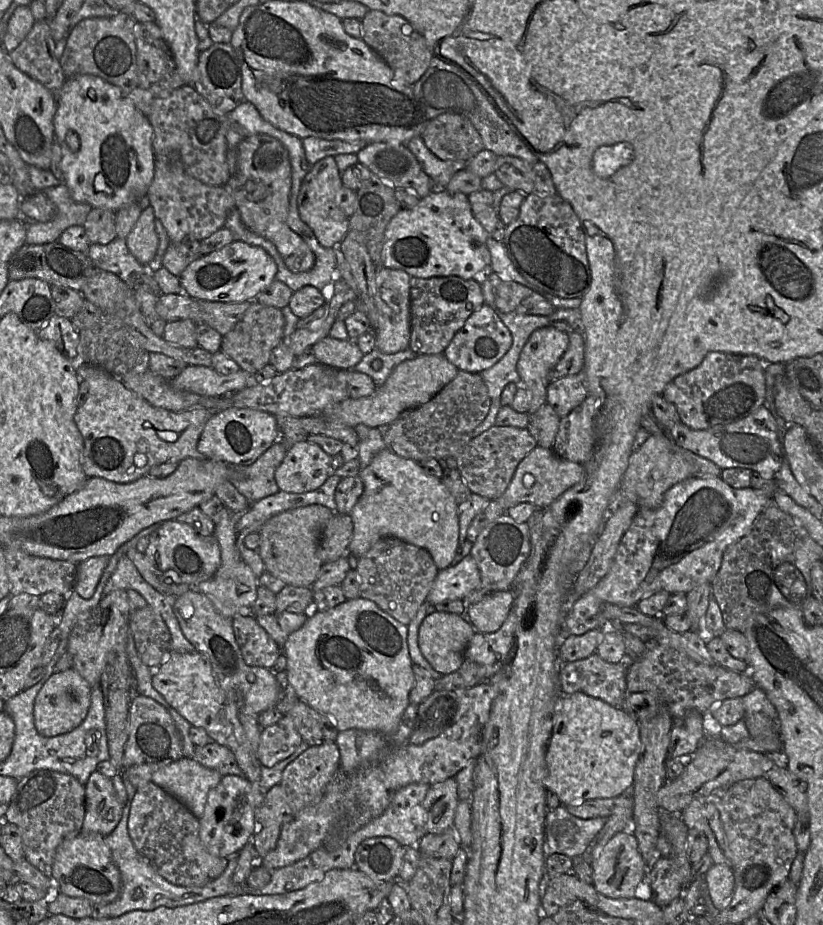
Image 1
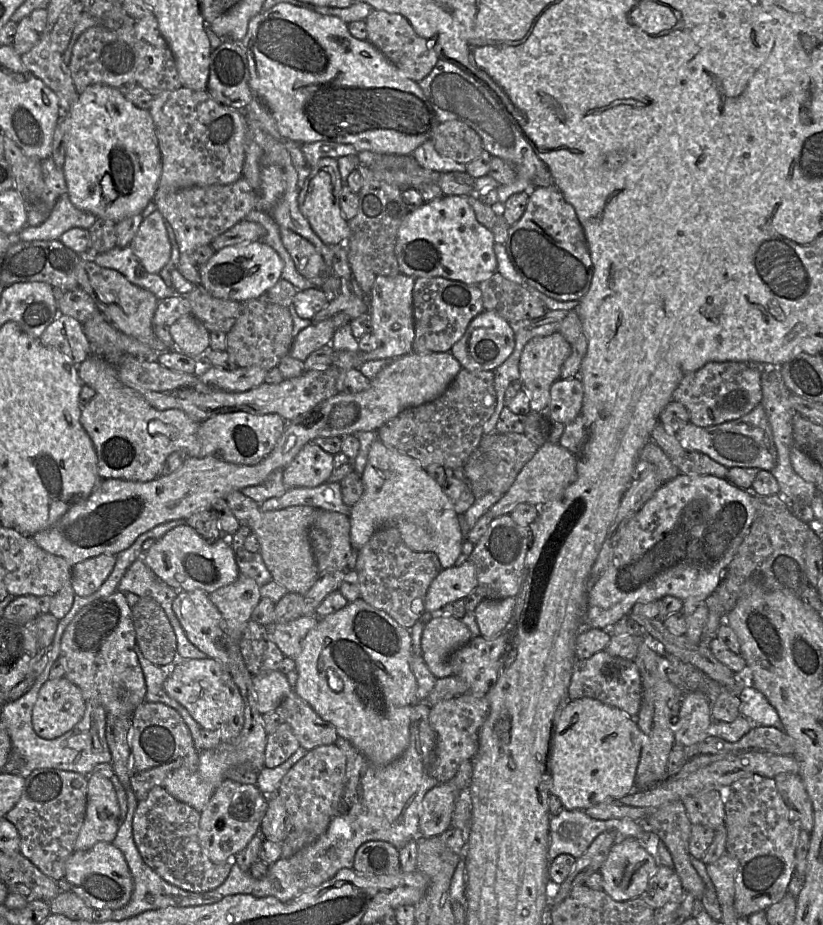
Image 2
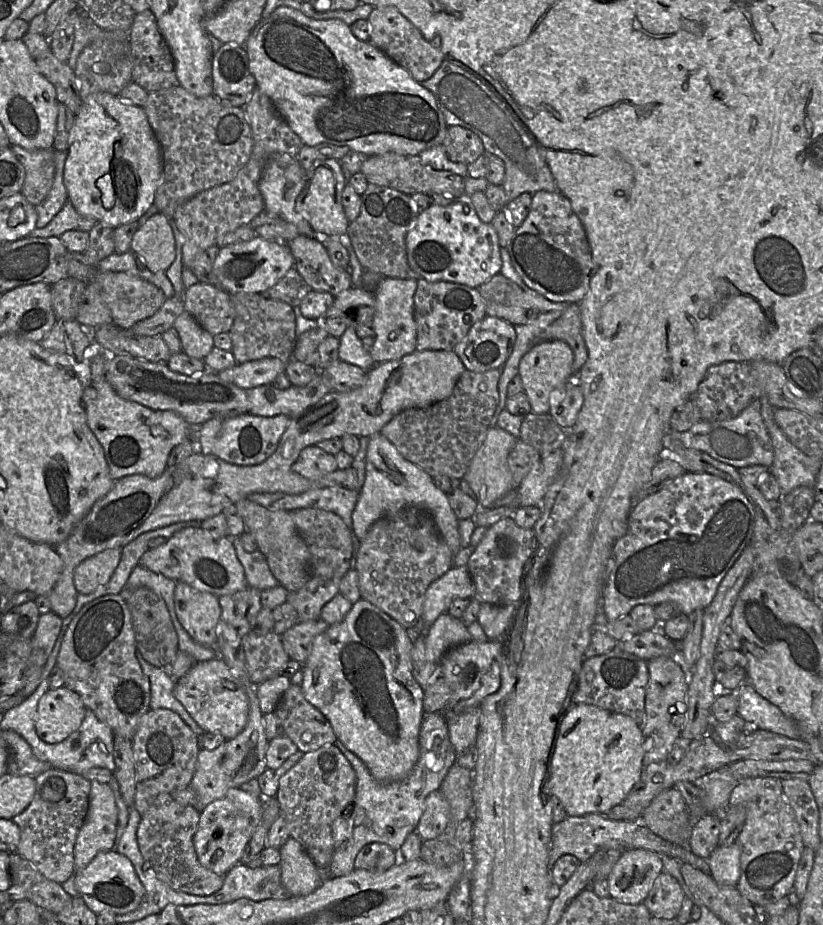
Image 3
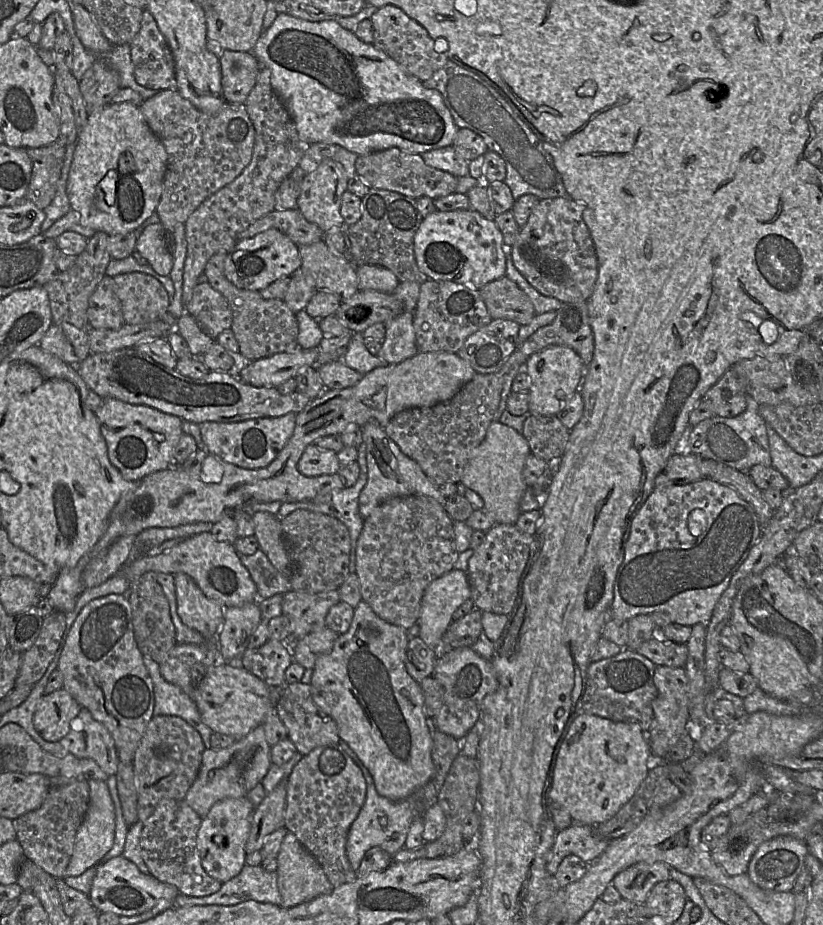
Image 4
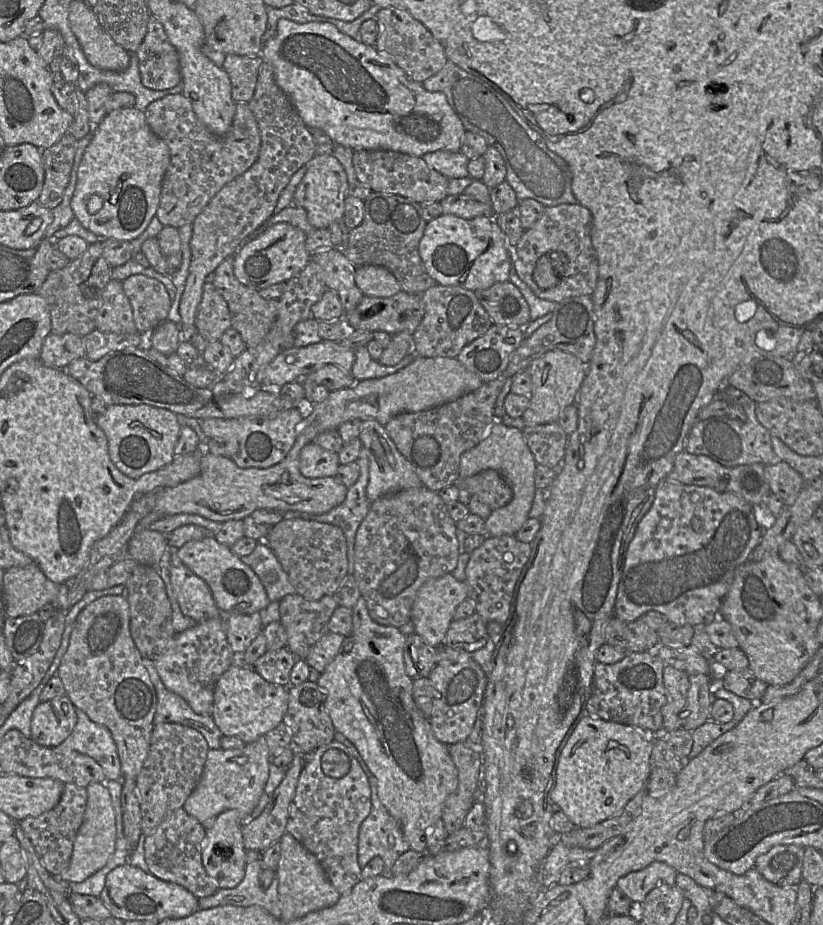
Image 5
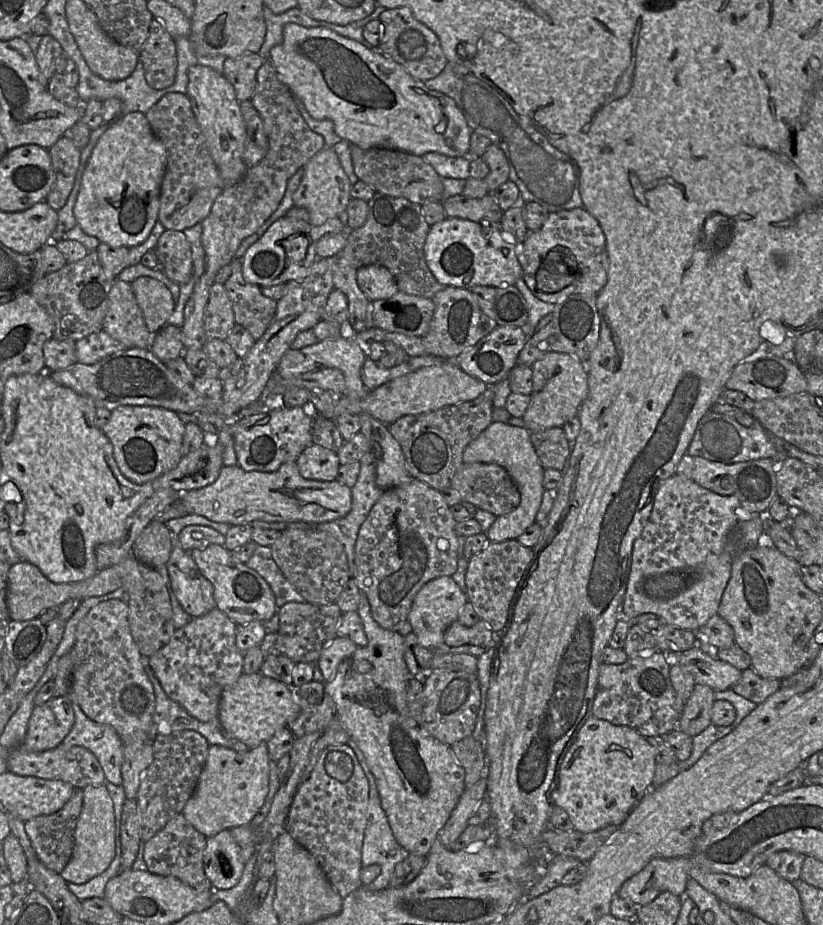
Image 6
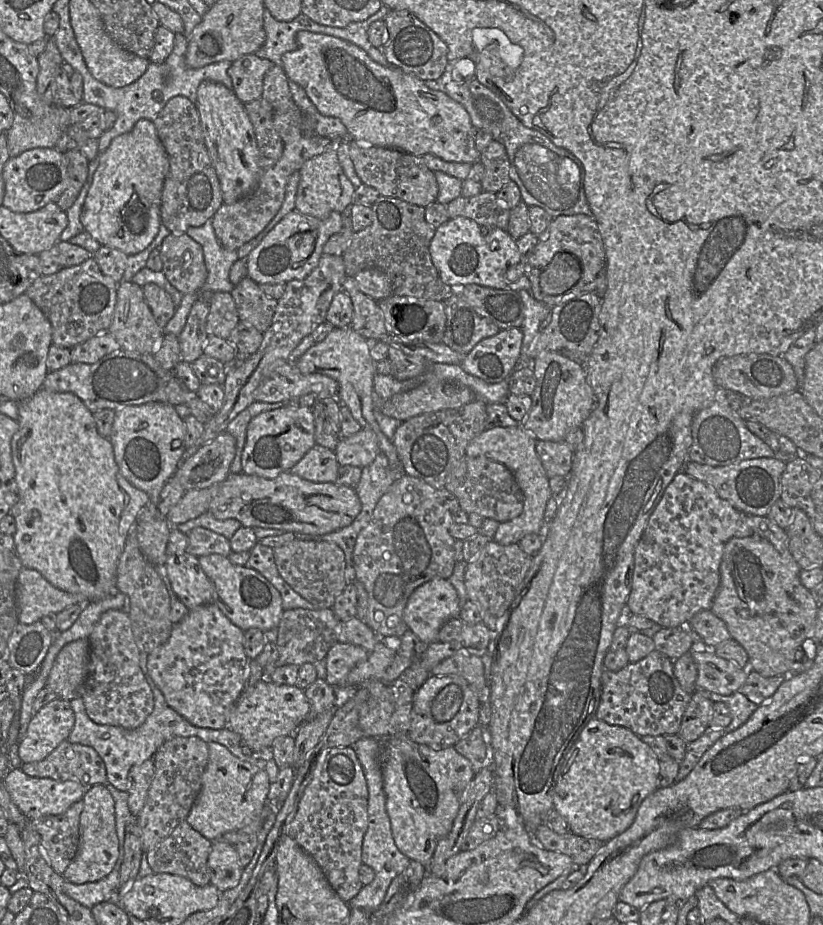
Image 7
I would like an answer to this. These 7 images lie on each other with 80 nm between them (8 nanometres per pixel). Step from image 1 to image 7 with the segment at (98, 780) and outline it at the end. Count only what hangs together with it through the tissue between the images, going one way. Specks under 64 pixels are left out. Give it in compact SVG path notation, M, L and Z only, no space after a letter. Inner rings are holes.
M97 784L87 788L82 800L83 810L80 814L78 850L63 873L64 879L74 884L101 880L112 871L119 855L115 803L106 786Z

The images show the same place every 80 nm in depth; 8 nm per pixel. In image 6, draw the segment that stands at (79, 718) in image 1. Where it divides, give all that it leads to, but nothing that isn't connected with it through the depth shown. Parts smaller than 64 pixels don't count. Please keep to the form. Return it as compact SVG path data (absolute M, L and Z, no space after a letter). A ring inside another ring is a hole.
M70 697L52 698L34 707L23 746L34 752L54 749L70 733L74 722Z

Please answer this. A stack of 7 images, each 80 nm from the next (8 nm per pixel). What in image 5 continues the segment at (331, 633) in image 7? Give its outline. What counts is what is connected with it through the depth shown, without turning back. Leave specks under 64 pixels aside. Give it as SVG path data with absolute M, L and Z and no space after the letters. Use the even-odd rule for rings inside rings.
M295 593L279 601L280 623L287 636L286 648L298 660L304 660L310 648L329 632L328 622L337 606L334 595L308 601Z

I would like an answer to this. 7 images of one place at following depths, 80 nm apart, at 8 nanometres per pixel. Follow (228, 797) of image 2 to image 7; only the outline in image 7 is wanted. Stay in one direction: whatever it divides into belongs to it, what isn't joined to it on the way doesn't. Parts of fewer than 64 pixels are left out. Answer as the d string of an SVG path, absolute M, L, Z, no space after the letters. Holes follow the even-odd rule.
M221 839L212 841L208 868L210 883L220 892L236 887L243 871L235 846Z

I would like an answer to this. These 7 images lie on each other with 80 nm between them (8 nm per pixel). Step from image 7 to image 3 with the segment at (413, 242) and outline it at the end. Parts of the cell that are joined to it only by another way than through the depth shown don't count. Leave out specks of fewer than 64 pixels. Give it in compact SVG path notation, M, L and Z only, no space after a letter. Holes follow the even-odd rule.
M369 183L361 195L360 213L348 224L346 232L360 265L386 278L418 280L419 275L408 263L405 243L406 235L418 215L416 205L409 195Z

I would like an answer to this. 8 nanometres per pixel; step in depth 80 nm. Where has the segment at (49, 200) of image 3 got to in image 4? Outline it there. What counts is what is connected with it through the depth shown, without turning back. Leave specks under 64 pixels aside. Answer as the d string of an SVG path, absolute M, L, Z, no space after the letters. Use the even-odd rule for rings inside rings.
M74 144L66 146L64 163L61 170L61 176L57 184L55 197L51 204L43 209L45 213L45 220L41 225L42 232L49 229L57 220L62 218L72 209L67 196L66 185L73 160L75 146L76 145Z

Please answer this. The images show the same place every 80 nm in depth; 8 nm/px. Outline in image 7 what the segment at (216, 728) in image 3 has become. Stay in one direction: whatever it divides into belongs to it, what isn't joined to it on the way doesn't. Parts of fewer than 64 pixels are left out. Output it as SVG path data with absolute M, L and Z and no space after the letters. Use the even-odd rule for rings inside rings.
M264 678L241 693L231 710L228 727L256 754L267 754L277 737L294 735L307 720L309 712L310 705L304 690L297 686L278 685Z

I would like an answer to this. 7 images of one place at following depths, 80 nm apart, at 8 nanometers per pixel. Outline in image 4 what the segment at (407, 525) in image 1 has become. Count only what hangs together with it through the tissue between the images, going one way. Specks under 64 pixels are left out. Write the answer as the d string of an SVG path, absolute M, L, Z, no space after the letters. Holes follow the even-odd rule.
M368 422L361 427L362 441L366 446L367 482L360 492L358 507L365 520L382 502L399 496L424 495L441 504L446 498L423 472L419 464L401 452L377 422Z

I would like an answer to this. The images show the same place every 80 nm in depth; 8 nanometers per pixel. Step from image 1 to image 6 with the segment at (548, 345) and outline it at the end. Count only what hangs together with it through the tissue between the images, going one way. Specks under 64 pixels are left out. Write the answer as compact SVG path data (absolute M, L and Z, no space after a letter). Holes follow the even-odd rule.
M551 352L532 365L533 390L530 405L523 415L525 428L531 432L562 427L568 420L578 416L581 404L588 393L588 373L585 363L567 353Z

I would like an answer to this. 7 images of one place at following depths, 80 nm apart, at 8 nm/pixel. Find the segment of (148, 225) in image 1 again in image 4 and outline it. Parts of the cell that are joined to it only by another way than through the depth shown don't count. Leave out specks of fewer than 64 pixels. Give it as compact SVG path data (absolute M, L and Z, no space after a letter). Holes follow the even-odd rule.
M161 222L147 226L136 242L138 251L161 276L169 276L173 267L173 255L168 246L168 230Z

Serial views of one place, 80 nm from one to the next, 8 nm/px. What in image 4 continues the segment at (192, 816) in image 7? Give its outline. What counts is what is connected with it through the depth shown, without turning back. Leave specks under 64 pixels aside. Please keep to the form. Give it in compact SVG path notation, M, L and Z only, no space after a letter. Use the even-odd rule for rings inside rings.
M263 724L255 727L244 738L227 748L205 749L197 778L188 790L184 801L201 818L204 818L217 801L245 797L268 773L272 764L270 751L271 747L266 741Z

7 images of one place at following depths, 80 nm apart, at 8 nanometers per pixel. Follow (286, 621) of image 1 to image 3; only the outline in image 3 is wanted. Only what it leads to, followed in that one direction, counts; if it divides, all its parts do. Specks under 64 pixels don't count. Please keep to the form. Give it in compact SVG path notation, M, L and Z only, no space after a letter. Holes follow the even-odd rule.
M318 619L298 622L284 632L280 637L289 658L303 665L310 655L314 639L325 632L328 626L326 622Z

